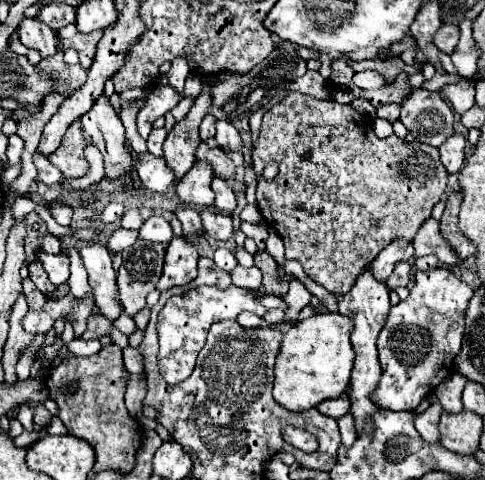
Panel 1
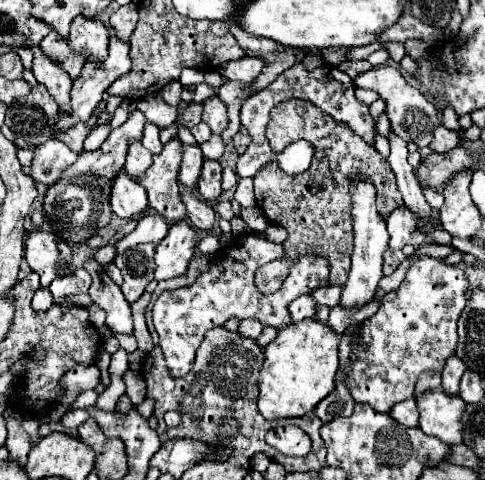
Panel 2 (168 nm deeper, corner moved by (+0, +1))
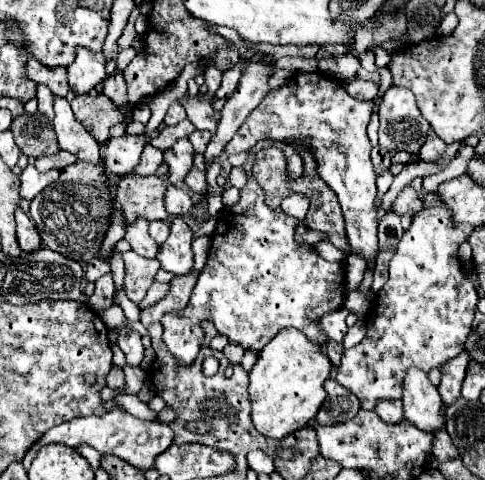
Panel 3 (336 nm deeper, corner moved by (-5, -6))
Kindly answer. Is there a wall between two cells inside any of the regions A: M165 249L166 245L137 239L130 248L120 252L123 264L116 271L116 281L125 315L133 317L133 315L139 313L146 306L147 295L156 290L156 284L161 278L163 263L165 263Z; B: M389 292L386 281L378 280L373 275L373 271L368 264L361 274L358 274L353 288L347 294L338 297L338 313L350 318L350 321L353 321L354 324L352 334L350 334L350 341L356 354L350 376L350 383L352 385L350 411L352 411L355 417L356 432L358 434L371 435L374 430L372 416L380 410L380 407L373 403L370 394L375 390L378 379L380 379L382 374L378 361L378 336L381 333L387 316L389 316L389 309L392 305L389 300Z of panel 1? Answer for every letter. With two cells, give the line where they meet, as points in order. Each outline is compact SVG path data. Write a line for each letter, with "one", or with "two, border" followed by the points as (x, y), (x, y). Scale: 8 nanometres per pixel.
A: one
B: one

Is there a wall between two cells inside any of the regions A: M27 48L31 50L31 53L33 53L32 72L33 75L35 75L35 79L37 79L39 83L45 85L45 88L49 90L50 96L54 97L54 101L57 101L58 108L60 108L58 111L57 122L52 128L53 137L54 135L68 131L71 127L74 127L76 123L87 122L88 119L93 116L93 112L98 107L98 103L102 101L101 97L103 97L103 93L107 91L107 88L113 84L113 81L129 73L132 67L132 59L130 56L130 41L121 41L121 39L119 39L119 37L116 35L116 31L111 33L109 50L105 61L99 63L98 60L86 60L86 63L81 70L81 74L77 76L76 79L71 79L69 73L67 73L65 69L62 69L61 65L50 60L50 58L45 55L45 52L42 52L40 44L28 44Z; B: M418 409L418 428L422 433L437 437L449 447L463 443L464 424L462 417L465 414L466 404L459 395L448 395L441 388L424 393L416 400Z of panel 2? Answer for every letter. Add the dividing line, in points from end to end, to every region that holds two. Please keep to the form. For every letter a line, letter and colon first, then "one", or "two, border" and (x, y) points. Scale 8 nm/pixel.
A: two, border (74, 79), (69, 92), (70, 109), (60, 110)
B: one

